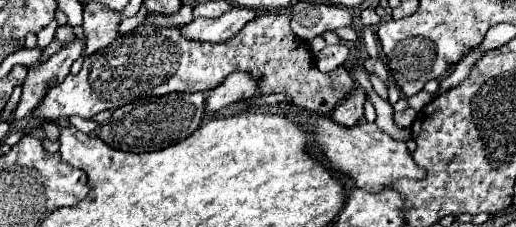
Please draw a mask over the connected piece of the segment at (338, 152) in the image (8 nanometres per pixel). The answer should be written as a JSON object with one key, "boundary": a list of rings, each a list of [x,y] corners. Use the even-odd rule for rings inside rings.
{"boundary":[[[312,119],[316,141],[320,143],[322,151],[326,153],[330,165],[336,169],[342,169],[350,173],[360,189],[368,189],[372,193],[378,193],[382,189],[388,189],[394,181],[406,177],[406,179],[424,179],[426,171],[418,167],[406,149],[404,141],[392,139],[382,129],[378,129],[376,123],[356,125],[356,127],[342,127],[330,119]]]}

